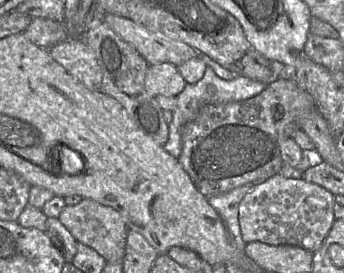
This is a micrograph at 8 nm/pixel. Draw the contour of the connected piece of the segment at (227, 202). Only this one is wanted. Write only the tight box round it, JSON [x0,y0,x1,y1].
[207,185,252,251]

